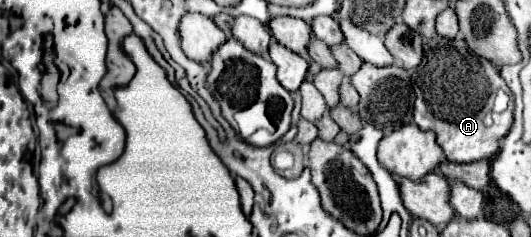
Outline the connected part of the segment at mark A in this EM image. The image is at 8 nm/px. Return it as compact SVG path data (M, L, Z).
M434 36L434 38L426 40L422 62L416 66L416 70L412 74L412 88L416 92L414 122L422 130L434 130L436 132L436 140L450 162L462 164L462 162L474 162L478 158L490 160L490 158L494 158L494 154L498 154L498 142L500 142L502 134L506 134L506 130L510 130L514 102L510 100L506 112L500 112L500 114L494 114L488 108L488 100L498 88L502 88L508 94L510 94L510 90L506 88L502 76L498 74L498 68L492 66L486 58L480 58L478 54L474 54L462 38L450 40L450 38Z

